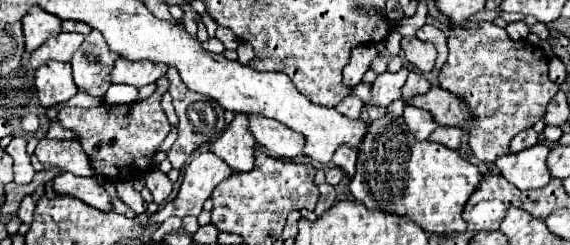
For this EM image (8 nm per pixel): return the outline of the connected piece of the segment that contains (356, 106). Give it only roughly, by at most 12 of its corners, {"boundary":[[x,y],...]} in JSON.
{"boundary":[[354,95],[342,99],[334,109],[358,119],[362,101]]}

